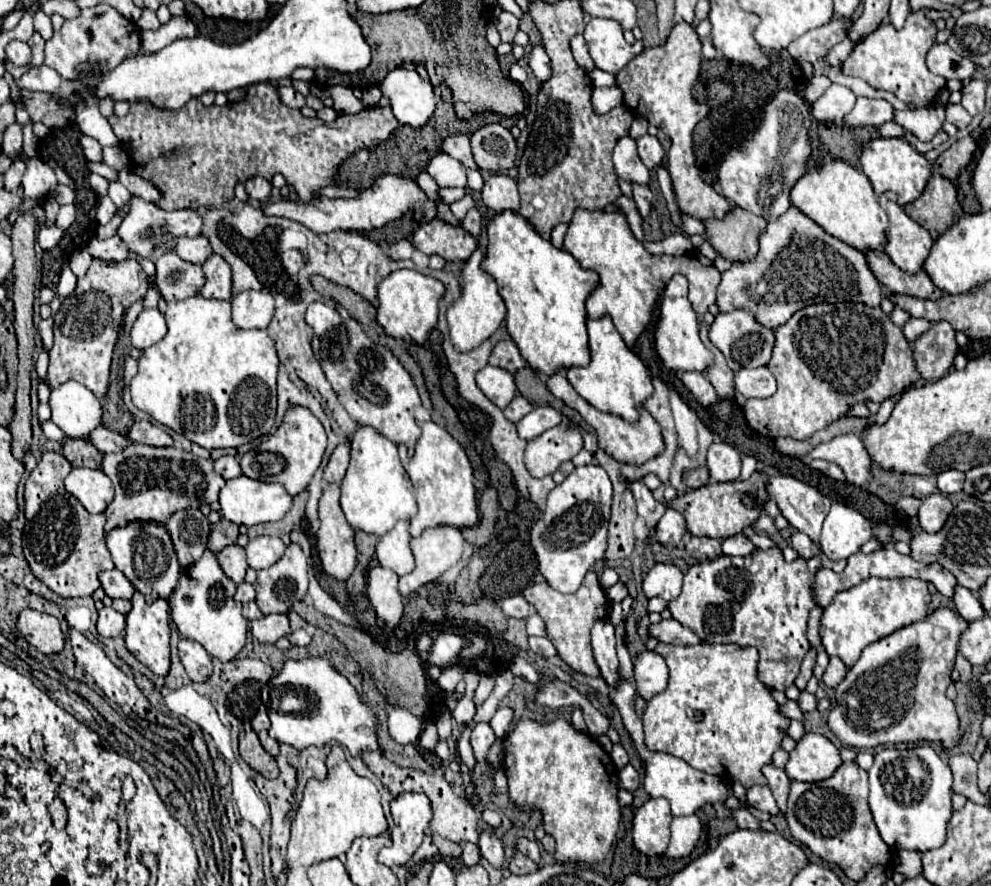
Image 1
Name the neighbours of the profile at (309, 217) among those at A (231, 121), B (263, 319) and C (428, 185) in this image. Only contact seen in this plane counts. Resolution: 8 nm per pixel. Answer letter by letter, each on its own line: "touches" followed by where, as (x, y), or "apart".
A: touches (309, 200)
B: apart
C: touches (424, 191)

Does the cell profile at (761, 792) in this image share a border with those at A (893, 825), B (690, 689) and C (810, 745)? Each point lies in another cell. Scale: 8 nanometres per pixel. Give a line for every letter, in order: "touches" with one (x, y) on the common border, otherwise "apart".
A: apart
B: touches (756, 783)
C: apart

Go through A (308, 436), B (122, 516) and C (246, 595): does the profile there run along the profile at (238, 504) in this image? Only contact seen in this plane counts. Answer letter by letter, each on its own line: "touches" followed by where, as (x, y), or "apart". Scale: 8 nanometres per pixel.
A: touches (269, 482)
B: touches (220, 489)
C: apart

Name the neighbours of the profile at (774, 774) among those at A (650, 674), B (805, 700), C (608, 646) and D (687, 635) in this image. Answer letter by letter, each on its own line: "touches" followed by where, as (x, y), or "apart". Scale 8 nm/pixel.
A: apart
B: apart
C: apart
D: apart

